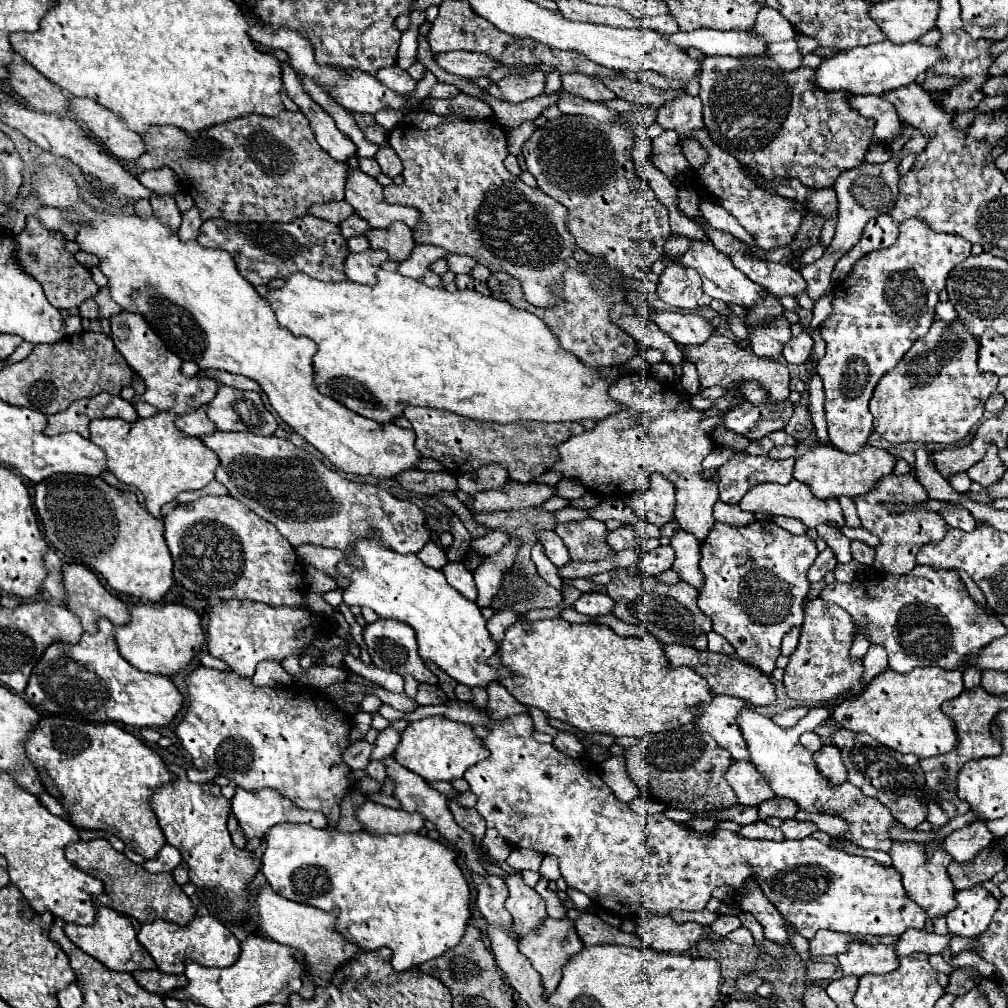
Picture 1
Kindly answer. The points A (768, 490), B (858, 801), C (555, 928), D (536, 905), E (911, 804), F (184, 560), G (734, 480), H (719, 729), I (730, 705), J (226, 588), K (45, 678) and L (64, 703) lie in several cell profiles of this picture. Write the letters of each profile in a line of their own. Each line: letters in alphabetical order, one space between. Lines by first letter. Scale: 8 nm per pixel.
A
B
C
D
E
F J
G
H I
K L

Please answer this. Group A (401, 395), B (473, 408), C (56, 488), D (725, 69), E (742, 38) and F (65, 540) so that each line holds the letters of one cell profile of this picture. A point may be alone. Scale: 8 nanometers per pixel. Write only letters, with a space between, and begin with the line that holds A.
A B
C F
D
E

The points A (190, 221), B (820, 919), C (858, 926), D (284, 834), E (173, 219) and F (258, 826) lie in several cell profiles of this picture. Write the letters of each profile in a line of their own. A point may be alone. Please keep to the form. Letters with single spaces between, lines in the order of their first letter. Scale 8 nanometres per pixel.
A
B C
D
E
F

